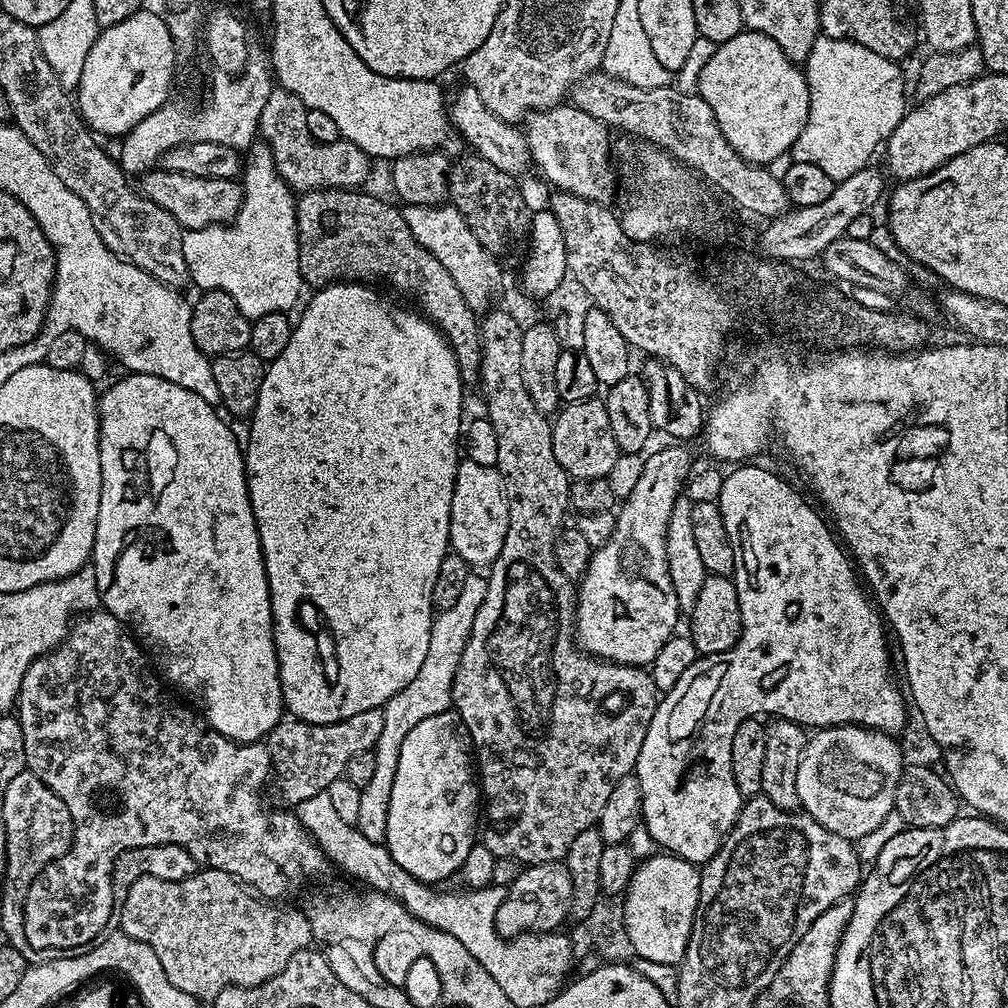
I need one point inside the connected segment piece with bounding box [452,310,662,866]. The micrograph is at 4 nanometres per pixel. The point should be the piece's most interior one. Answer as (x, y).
(548, 755)

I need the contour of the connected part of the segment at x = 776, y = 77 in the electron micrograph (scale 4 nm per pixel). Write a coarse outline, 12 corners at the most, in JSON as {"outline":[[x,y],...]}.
{"outline":[[751,30],[716,45],[698,95],[761,166],[791,153],[805,69]]}

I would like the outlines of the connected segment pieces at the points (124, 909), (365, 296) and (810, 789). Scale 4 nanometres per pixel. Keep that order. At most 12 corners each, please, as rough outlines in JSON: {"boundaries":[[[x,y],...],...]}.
{"boundaries":[[[204,868],[138,878],[118,928],[210,1002],[274,978],[307,915]],[[313,291],[243,445],[289,717],[426,659],[464,380]],[[811,733],[800,808],[853,842],[896,807],[897,737]]]}

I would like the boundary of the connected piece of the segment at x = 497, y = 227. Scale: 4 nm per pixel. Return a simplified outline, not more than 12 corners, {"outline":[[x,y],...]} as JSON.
{"outline":[[477,154],[451,165],[448,197],[503,258],[529,239],[517,177]]}

